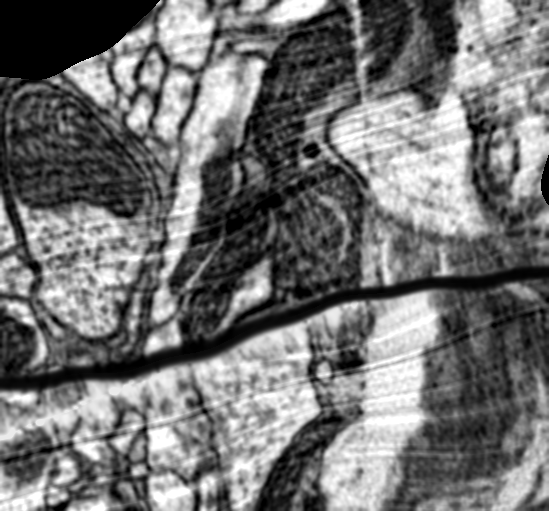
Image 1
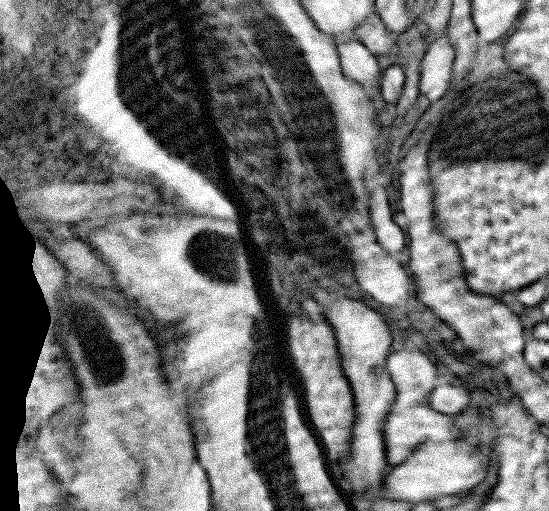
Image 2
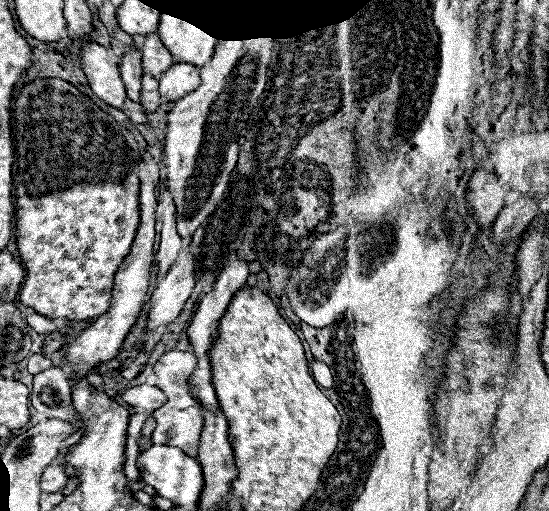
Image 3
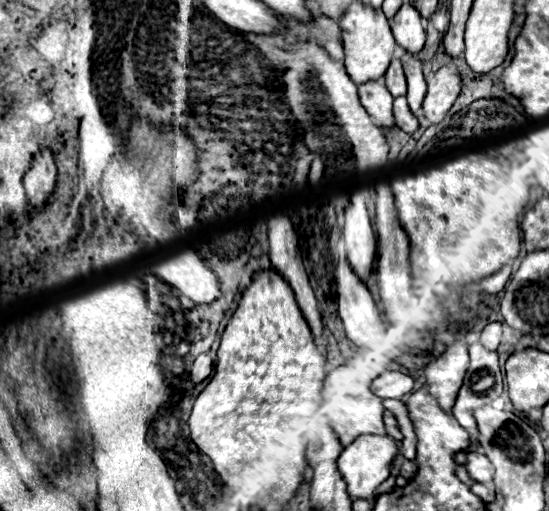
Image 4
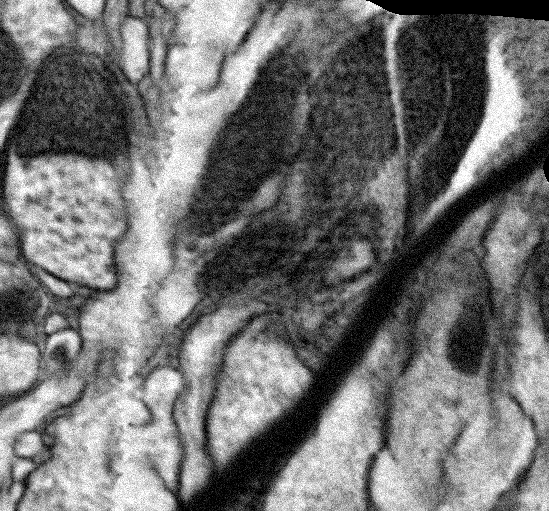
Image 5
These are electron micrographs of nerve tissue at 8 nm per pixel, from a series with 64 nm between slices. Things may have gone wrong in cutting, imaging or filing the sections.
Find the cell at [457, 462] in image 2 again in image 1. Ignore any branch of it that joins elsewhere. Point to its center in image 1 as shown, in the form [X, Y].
[171, 502]

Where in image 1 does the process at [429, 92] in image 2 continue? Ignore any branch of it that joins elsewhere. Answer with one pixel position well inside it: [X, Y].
[83, 67]

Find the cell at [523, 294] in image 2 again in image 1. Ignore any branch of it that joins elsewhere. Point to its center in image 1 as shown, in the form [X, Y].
[57, 332]

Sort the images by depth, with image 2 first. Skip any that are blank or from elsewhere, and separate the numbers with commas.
2, 5, 3, 4, 1

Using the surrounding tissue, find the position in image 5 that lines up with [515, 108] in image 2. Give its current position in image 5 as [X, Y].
[59, 94]

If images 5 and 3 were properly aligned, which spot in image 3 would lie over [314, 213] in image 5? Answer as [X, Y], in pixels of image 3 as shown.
[259, 173]

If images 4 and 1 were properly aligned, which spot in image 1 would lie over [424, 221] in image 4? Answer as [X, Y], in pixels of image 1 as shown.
[111, 272]

